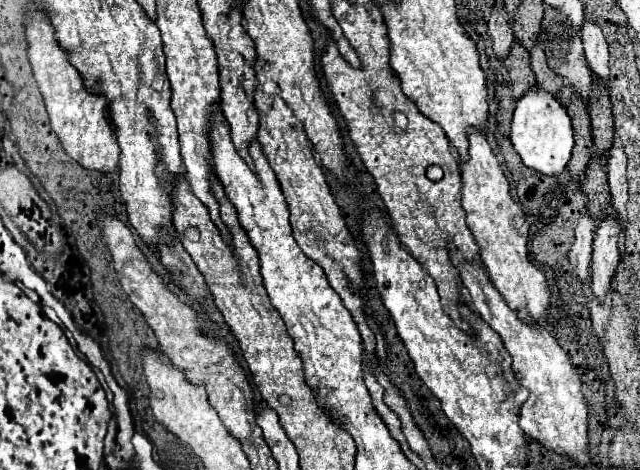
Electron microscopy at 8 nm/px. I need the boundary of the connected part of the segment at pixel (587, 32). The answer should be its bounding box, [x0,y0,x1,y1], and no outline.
[581,16,609,82]

